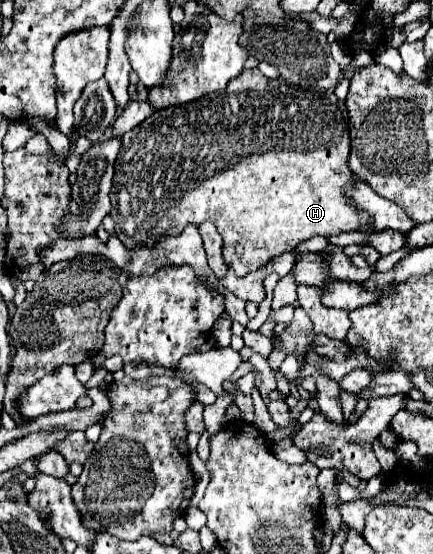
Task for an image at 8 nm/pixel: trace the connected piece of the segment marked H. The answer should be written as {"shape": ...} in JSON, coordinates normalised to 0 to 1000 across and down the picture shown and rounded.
{"shape":[[[561,126],[547,141],[538,141],[520,162],[506,170],[478,170],[450,184],[418,188],[418,191],[390,191],[376,199],[363,199],[353,209],[330,217],[321,227],[284,242],[284,264],[266,292],[266,318],[261,318],[261,339],[252,347],[256,354],[256,394],[266,397],[266,422],[279,430],[279,437],[293,448],[312,444],[358,444],[372,426],[404,426],[418,422],[432,404],[464,404],[473,397],[492,401],[515,430],[515,466],[529,484],[543,487],[552,502],[570,498],[575,491],[612,480],[630,466],[649,462],[654,455],[677,455],[695,437],[714,433],[718,426],[774,426],[788,419],[820,419],[838,415],[857,404],[857,390],[843,379],[829,379],[801,365],[801,339],[824,325],[824,318],[811,310],[801,289],[811,278],[811,249],[806,249],[806,202],[797,184],[788,184],[769,166],[727,166],[709,170],[709,162],[672,159],[649,144],[617,144],[607,134],[589,134],[584,126]]]}

